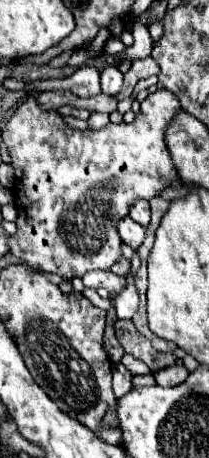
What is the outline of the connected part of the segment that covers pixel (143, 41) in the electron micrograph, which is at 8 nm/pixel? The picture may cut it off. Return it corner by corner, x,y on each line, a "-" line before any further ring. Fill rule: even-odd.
135,25
133,27
133,37
135,37
135,43
129,49
125,49
123,53
119,53
119,59
121,57
129,57
133,61
133,59
141,59
141,57
149,57
151,55
153,39
149,35
147,25
143,25
143,27
137,27

